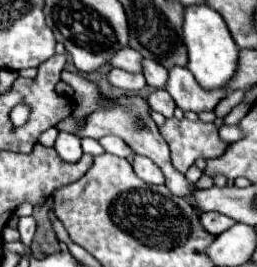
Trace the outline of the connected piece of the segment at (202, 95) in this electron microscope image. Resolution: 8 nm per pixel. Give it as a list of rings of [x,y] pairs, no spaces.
[[[170,68],[168,70],[168,84],[164,90],[174,98],[176,106],[184,112],[202,112],[202,110],[214,110],[220,100],[228,96],[228,90],[204,90],[192,76],[188,68]]]

